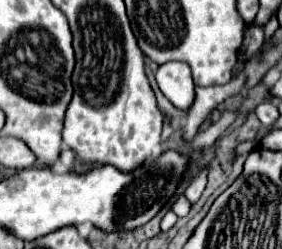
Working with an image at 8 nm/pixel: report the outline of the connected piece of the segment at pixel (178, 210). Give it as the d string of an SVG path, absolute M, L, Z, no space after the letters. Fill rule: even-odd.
M184 193L176 197L176 201L172 203L172 211L174 211L178 217L188 215L188 211L190 211L190 201L186 199L186 195L184 195Z

